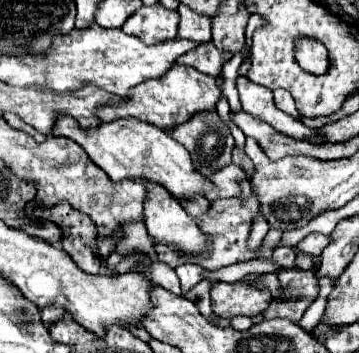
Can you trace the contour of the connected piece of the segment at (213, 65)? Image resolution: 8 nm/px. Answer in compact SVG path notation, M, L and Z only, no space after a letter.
M201 43L199 49L195 49L195 53L185 53L183 57L179 57L179 63L181 65L191 65L193 69L197 69L205 75L217 77L221 73L223 63L227 63L231 57L233 57L233 53L219 51L211 43Z

